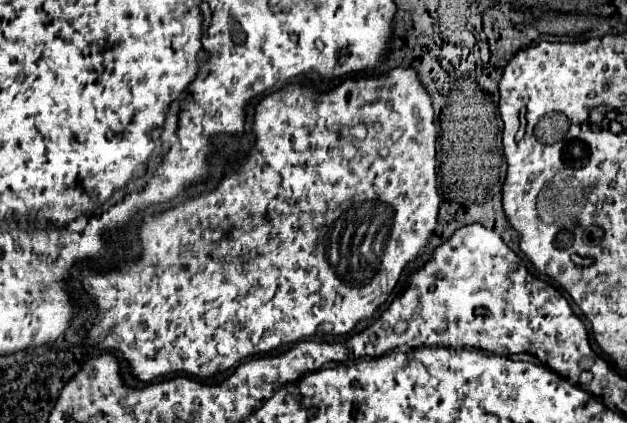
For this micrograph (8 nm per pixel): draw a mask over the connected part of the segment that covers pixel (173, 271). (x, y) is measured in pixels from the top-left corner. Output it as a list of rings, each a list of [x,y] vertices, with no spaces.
[[[397,67],[385,75],[345,79],[341,85],[323,95],[317,95],[311,87],[285,85],[281,91],[275,91],[263,97],[261,103],[257,103],[253,131],[257,135],[253,151],[241,163],[239,171],[227,171],[225,179],[219,183],[215,191],[195,199],[187,199],[175,209],[169,209],[157,217],[145,217],[145,223],[141,227],[143,251],[137,261],[123,263],[119,271],[111,271],[105,275],[89,273],[83,279],[85,291],[97,305],[97,317],[93,327],[89,329],[93,345],[99,351],[119,351],[121,357],[129,361],[133,375],[145,383],[171,373],[211,377],[215,373],[235,367],[245,357],[269,353],[277,347],[311,337],[317,333],[321,323],[331,323],[333,335],[349,333],[357,325],[357,321],[371,317],[387,301],[387,297],[399,281],[401,271],[423,251],[437,225],[437,127],[427,89],[423,87],[413,69]]]

